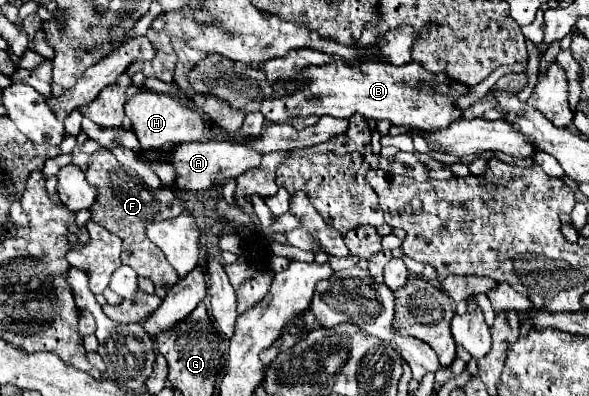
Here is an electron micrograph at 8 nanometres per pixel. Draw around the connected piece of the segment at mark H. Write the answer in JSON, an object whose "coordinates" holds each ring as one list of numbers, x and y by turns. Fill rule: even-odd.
{"coordinates":[[136,93,124,105,126,115,132,121,132,131,138,137,144,151,164,151,166,145,178,145,186,141,204,139,204,119,196,109,190,109,184,101,162,93]]}

